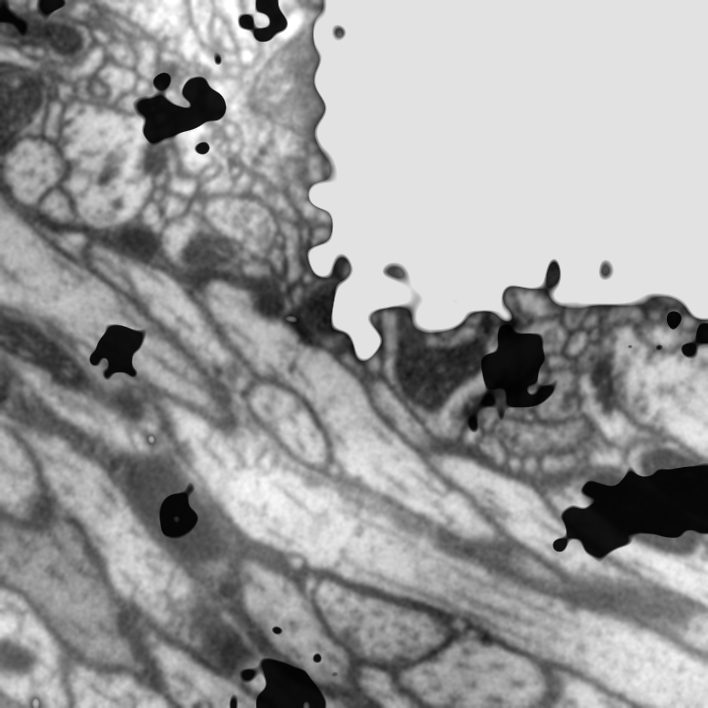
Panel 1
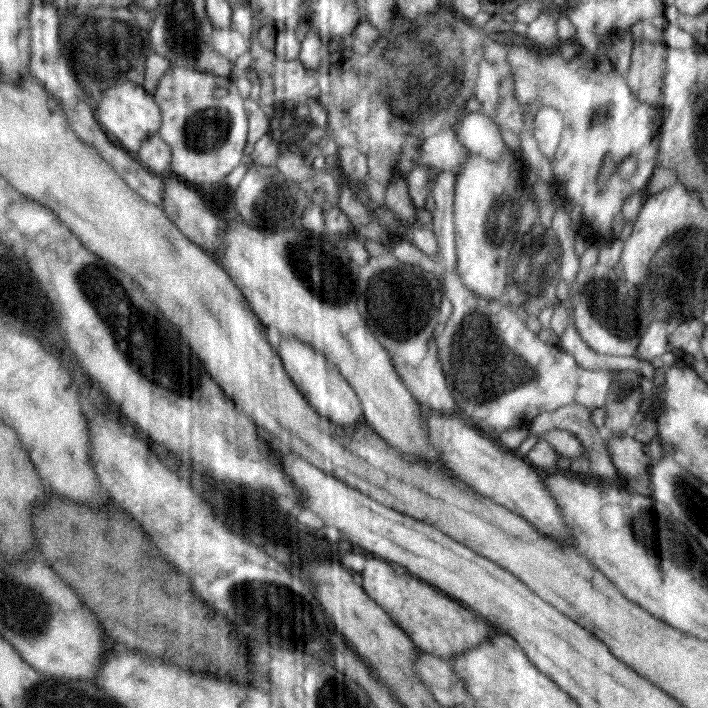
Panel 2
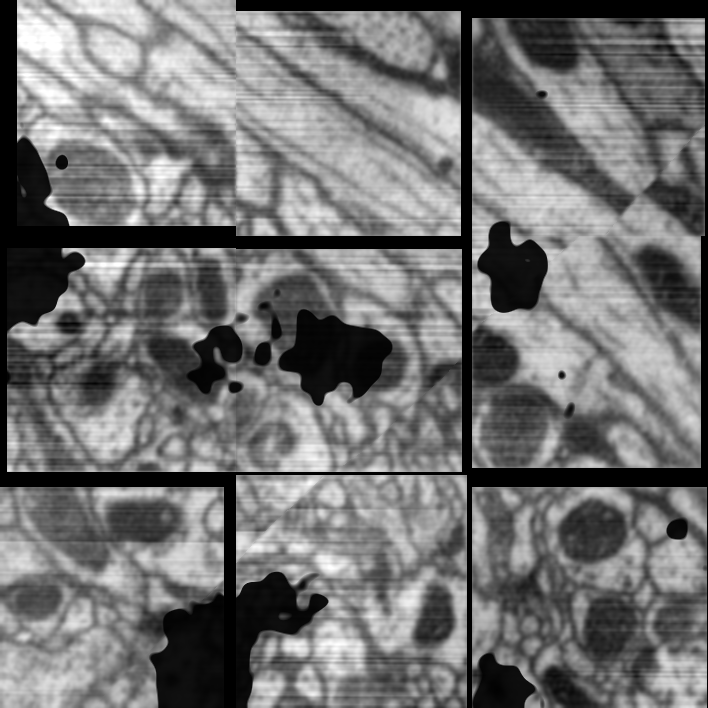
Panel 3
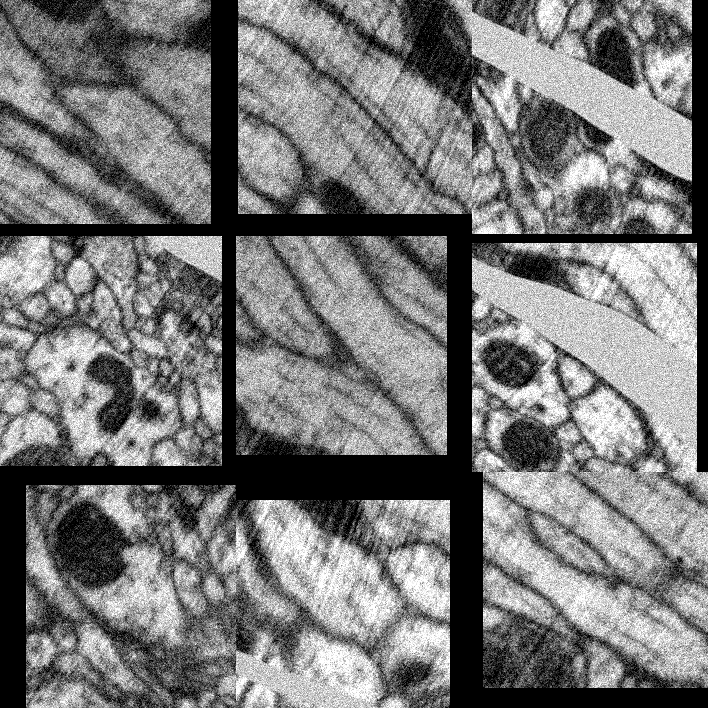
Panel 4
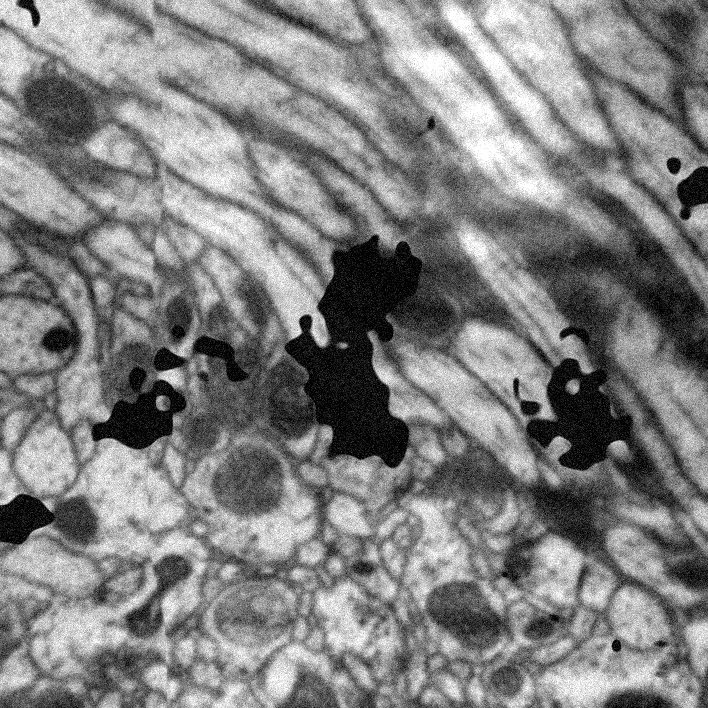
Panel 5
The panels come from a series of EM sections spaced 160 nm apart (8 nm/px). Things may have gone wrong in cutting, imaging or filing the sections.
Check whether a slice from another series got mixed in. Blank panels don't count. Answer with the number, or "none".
none

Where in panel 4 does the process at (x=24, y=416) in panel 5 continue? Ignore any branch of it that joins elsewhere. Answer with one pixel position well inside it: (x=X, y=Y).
(x=483, y=189)

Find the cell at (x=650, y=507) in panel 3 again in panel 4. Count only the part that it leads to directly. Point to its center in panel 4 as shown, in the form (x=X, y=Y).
(x=576, y=377)

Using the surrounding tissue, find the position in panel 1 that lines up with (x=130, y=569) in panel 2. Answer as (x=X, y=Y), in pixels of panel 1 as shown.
(x=115, y=615)

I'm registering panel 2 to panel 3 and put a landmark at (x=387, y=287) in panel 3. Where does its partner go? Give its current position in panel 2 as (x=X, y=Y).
(x=393, y=387)

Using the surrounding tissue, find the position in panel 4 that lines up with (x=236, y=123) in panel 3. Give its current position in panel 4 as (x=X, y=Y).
(x=706, y=582)

